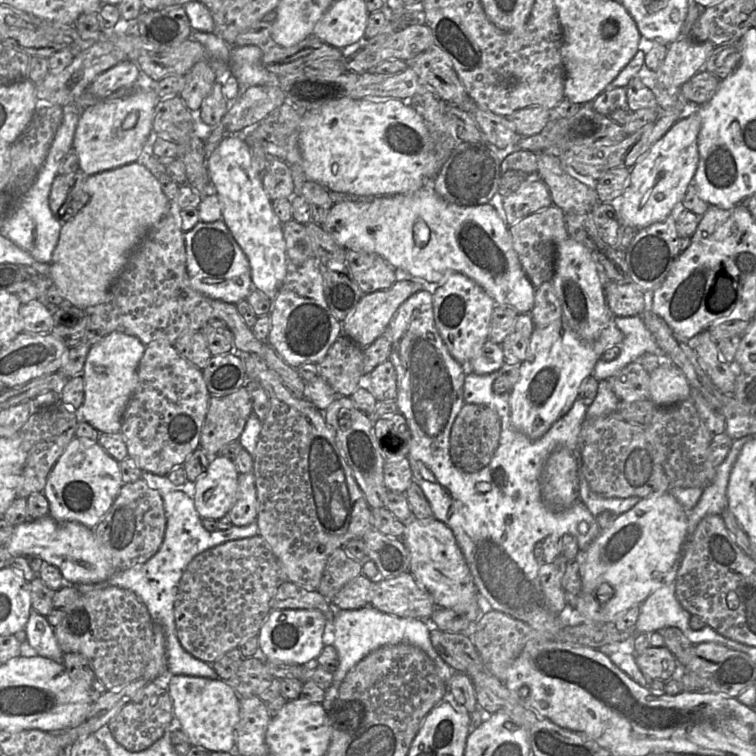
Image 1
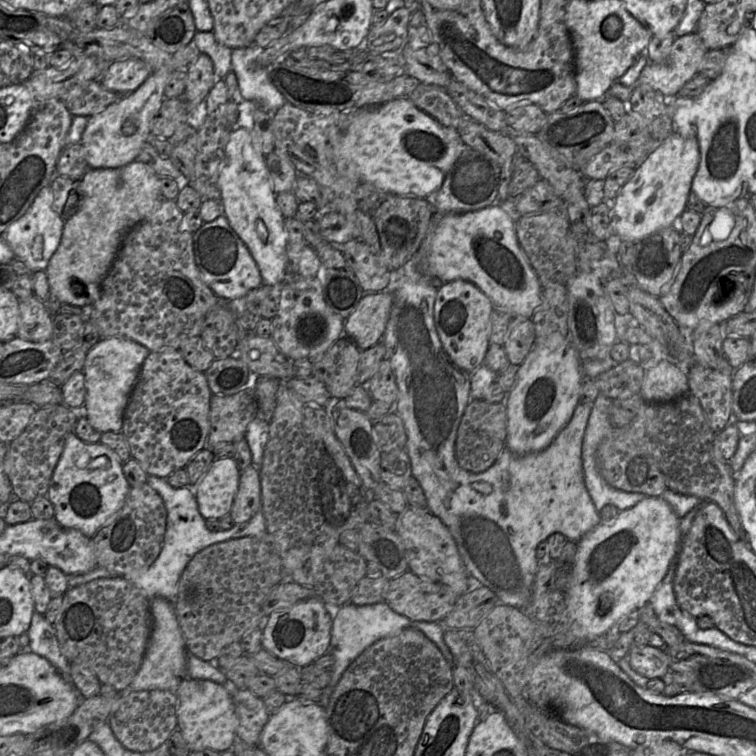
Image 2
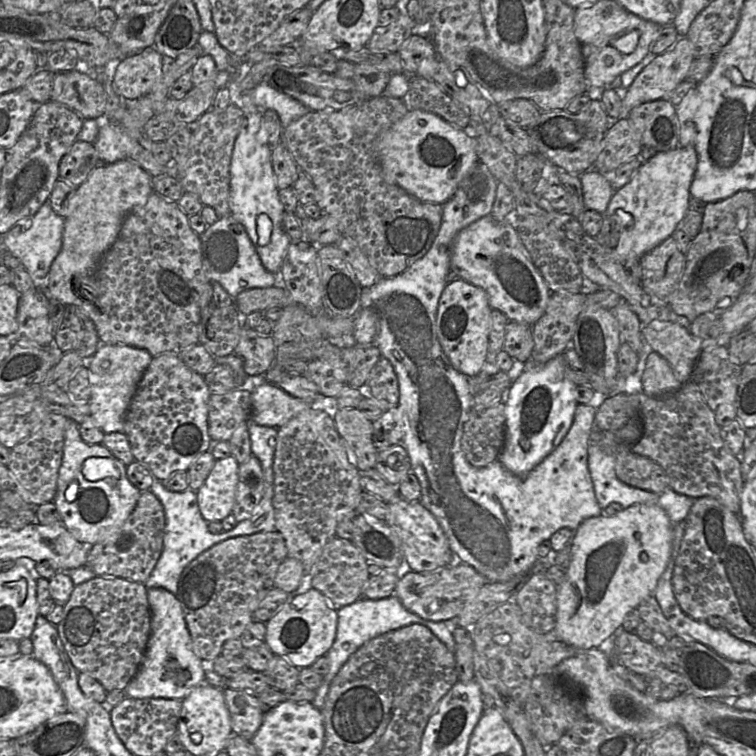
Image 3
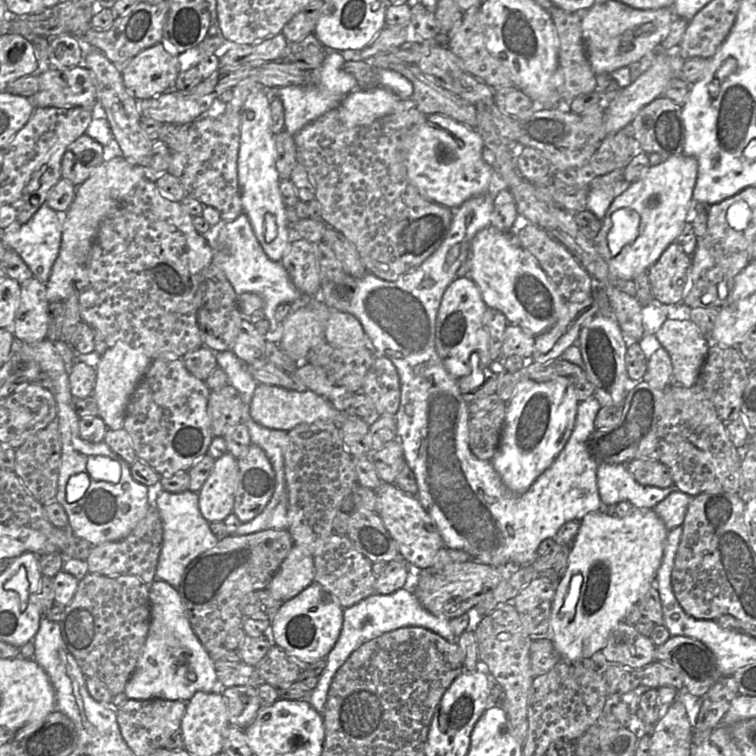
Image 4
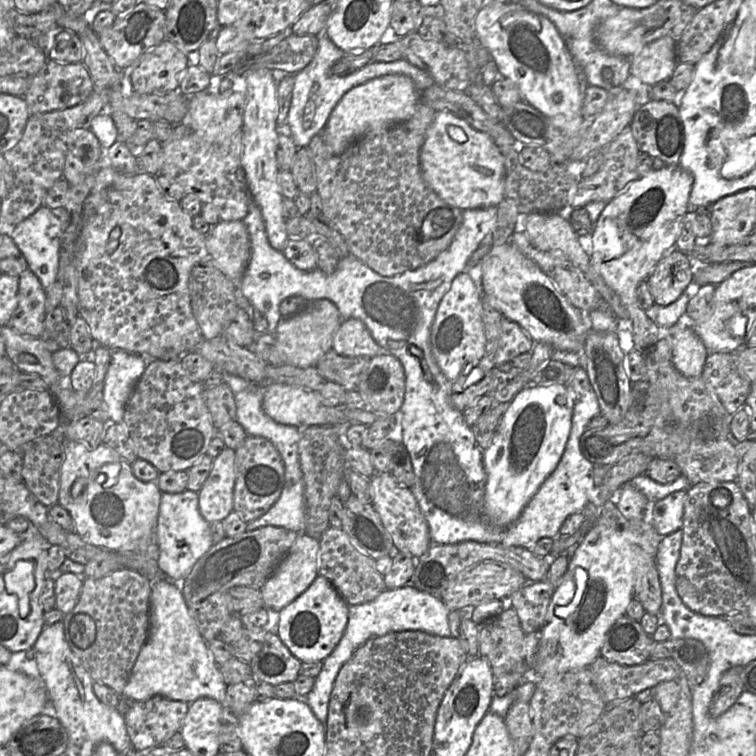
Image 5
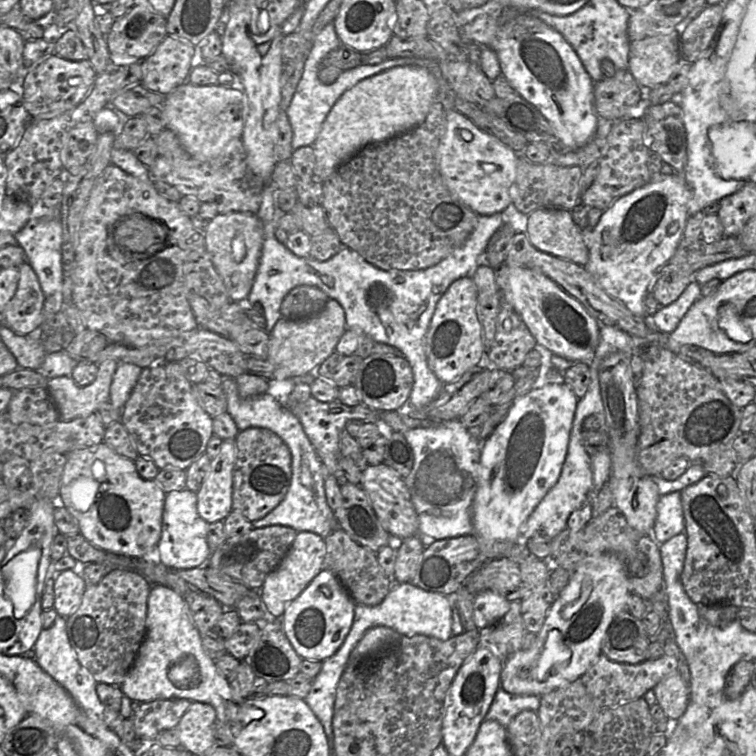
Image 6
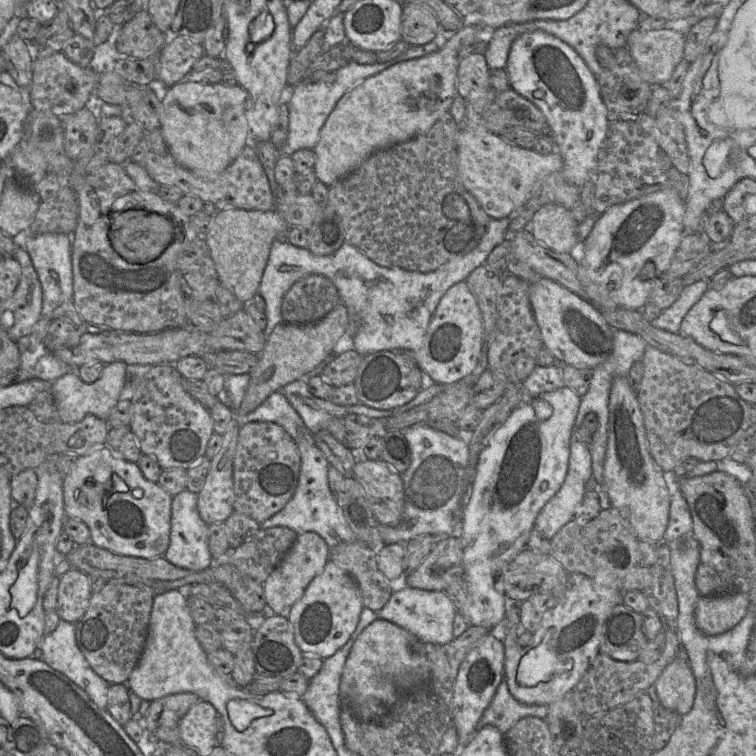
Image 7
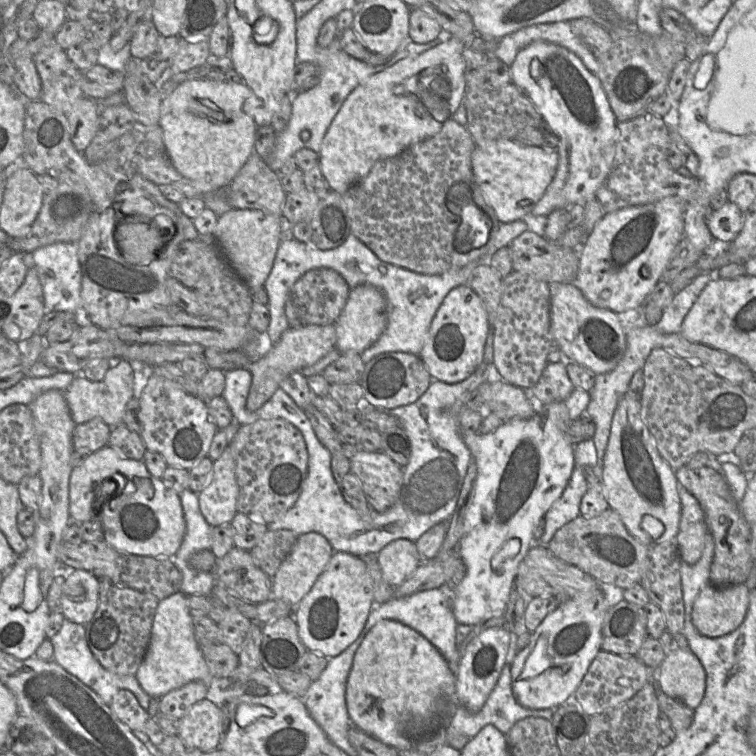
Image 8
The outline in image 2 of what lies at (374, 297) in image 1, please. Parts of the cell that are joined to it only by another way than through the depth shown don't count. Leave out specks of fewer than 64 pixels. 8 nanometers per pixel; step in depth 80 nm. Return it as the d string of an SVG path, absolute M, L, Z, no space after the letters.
M364 293L355 310L344 319L344 335L360 350L373 347L382 340L392 305L392 293Z

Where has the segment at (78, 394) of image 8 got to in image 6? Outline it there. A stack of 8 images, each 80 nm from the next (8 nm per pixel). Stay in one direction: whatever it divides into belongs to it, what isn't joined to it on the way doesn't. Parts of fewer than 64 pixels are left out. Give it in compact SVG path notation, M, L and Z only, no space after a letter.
M107 359L98 364L98 372L95 380L87 386L79 386L71 376L61 376L49 379L47 389L58 410L59 418L71 421L76 418L85 417L97 412L99 407L110 398L110 386L119 362Z

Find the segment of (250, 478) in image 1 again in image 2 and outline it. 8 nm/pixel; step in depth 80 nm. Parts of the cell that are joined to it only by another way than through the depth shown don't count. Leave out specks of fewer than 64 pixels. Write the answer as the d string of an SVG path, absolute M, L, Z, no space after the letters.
M251 464L240 470L239 487L230 515L234 523L250 520L261 509L261 483L259 468Z

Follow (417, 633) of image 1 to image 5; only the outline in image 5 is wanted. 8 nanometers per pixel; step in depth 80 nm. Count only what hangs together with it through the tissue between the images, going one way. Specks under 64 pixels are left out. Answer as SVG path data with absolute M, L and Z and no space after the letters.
M408 585L396 589L387 589L370 602L349 606L348 623L344 634L331 654L323 661L323 668L315 679L314 687L305 697L306 703L316 718L324 725L324 732L330 695L336 677L343 665L358 648L373 637L407 630L423 631L441 637L452 637L448 621L449 612L450 610L440 597Z

